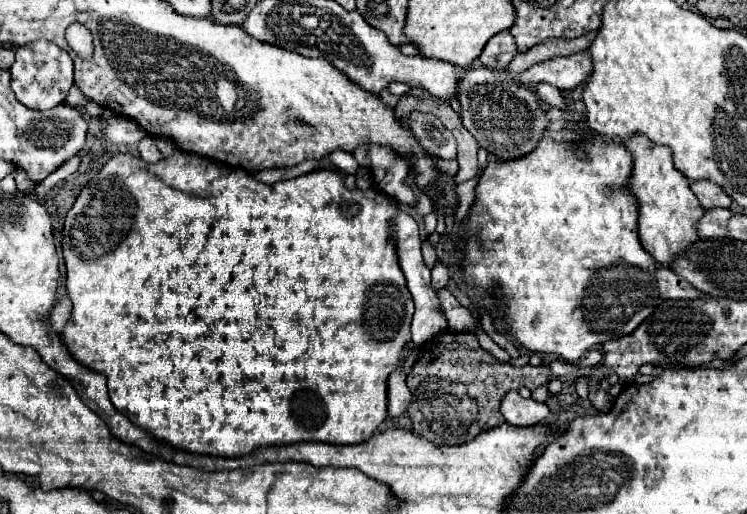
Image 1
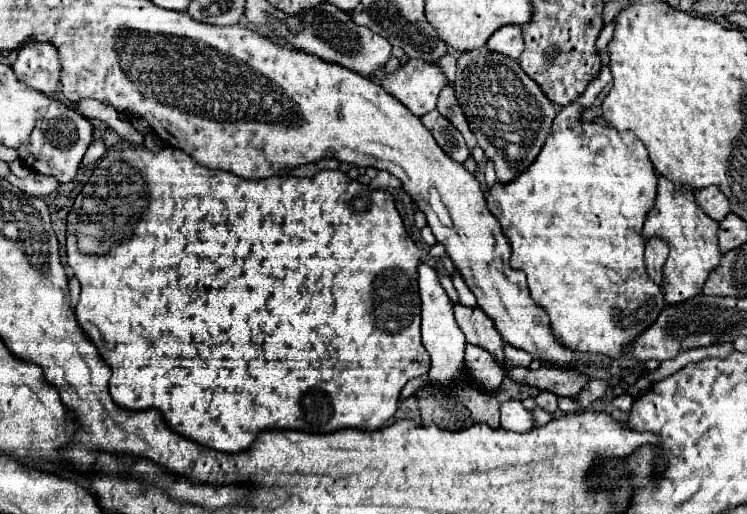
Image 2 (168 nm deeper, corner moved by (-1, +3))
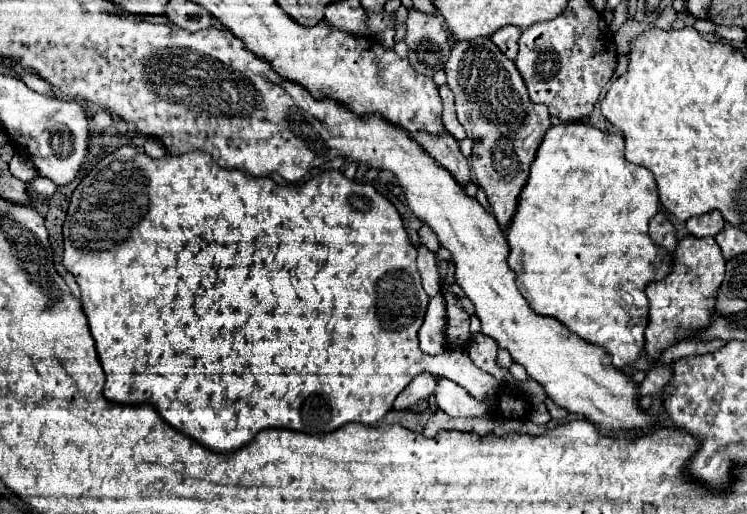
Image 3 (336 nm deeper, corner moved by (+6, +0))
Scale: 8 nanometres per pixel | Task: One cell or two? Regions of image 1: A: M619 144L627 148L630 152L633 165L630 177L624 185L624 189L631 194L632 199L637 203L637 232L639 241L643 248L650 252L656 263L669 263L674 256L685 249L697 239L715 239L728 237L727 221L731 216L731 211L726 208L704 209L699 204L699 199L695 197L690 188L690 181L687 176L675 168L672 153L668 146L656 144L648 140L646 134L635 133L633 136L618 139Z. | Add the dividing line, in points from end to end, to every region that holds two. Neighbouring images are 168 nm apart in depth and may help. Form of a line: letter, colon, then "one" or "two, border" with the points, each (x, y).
A: two, border (704, 209), (695, 221), (695, 231), (699, 238)

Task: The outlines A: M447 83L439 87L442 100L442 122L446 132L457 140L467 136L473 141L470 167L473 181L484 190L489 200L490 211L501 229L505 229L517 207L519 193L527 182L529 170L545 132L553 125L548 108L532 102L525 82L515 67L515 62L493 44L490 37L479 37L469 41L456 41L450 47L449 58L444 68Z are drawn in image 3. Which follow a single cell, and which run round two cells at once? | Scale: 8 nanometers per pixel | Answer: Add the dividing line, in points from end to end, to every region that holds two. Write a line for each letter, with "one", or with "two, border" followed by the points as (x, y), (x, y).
A: two, border (445, 85), (453, 95), (458, 122), (467, 135)

